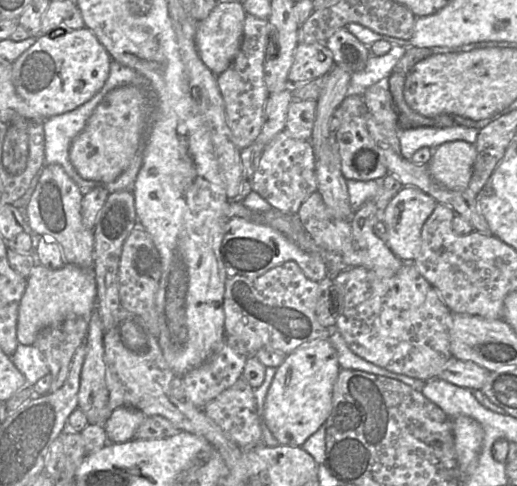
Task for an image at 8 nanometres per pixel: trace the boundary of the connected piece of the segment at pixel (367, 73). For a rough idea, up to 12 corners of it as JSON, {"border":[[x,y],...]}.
{"border":[[406,48],[370,56],[352,73],[349,93],[387,80]]}

